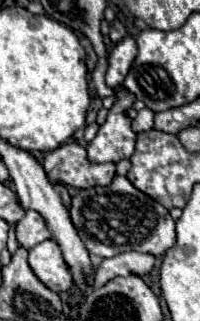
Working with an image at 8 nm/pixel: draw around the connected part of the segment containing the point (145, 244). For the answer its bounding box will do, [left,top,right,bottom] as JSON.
[69,176,175,258]

